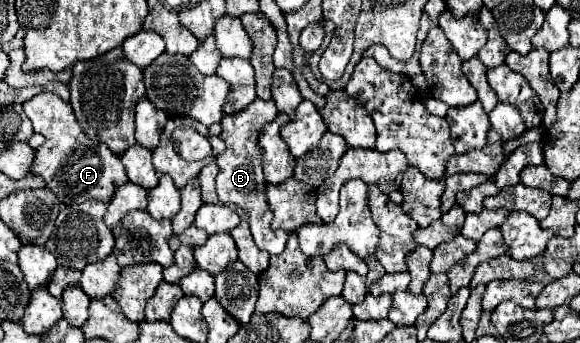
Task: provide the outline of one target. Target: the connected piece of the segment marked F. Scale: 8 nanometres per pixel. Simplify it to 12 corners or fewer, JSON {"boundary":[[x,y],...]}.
{"boundary":[[69,102],[23,104],[45,144],[29,174],[59,202],[111,202],[121,158],[83,134]]}

